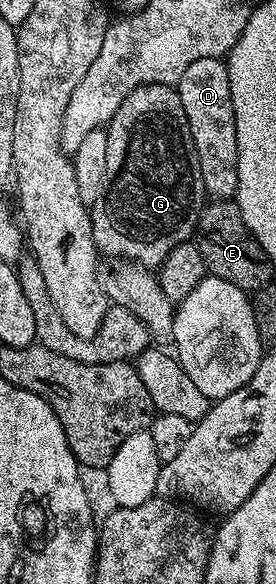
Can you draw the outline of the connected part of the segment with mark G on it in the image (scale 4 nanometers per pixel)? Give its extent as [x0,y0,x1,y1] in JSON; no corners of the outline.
[91,84,206,270]

